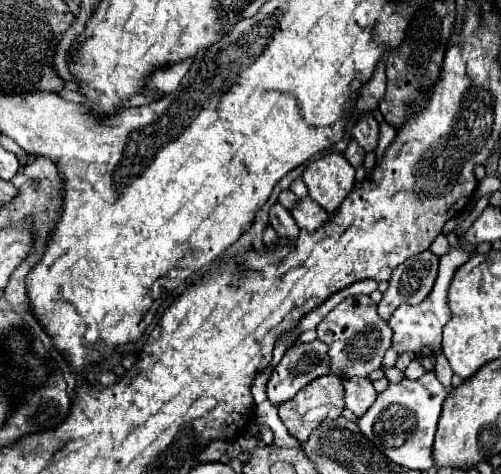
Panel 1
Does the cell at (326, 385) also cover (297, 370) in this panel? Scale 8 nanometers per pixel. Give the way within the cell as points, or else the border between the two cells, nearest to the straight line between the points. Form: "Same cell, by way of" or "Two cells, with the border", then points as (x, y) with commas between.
Two cells, with the border (278, 407), (294, 398), (310, 382), (329, 373)

